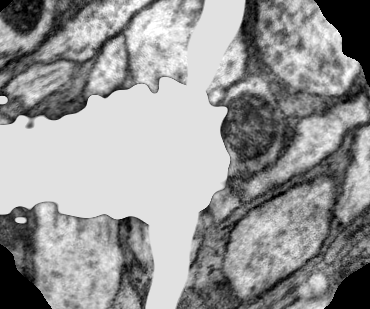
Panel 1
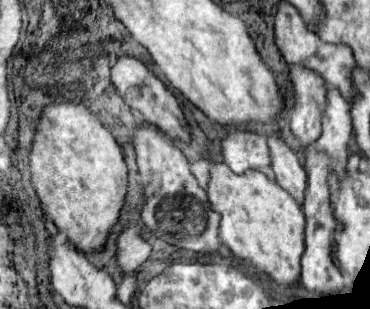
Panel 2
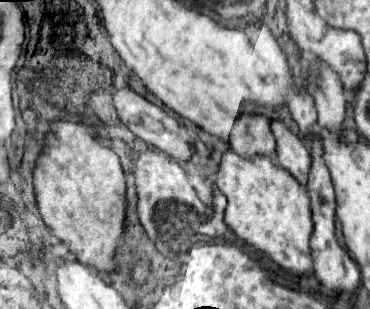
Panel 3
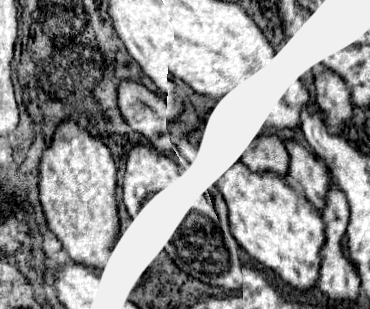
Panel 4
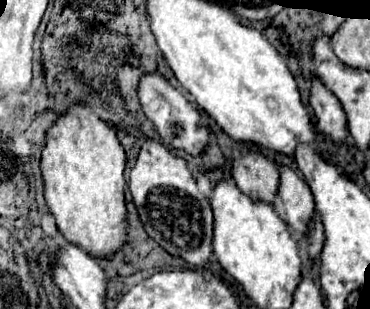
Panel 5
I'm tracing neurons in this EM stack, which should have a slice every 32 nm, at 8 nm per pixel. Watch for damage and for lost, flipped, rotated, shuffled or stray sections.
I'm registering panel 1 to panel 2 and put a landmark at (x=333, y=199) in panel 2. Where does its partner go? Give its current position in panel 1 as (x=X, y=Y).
(x=100, y=5)

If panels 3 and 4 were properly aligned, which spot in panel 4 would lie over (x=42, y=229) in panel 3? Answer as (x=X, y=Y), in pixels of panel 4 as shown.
(x=39, y=220)

